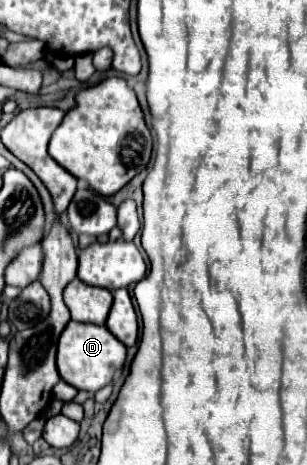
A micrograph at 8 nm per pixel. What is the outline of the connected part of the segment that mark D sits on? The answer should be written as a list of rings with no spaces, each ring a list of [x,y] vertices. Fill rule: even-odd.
[[[70,320],[64,328],[58,342],[58,372],[64,382],[78,390],[96,392],[108,386],[114,378],[114,372],[120,370],[126,362],[126,346],[114,338],[114,334],[106,326],[96,324],[80,324]]]

